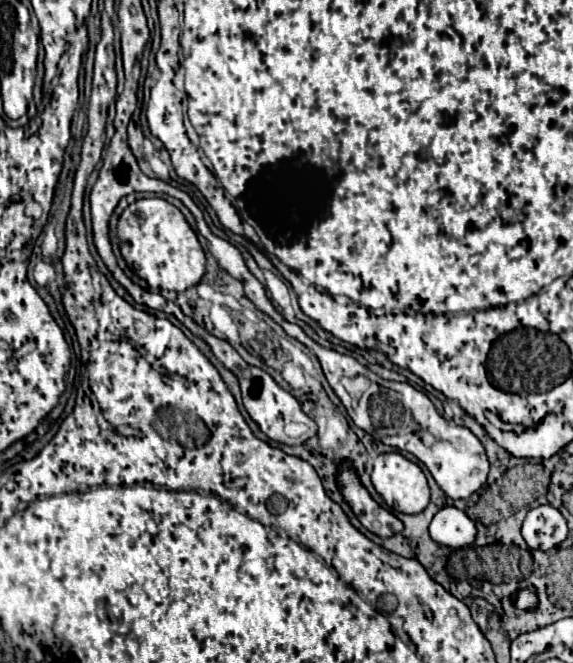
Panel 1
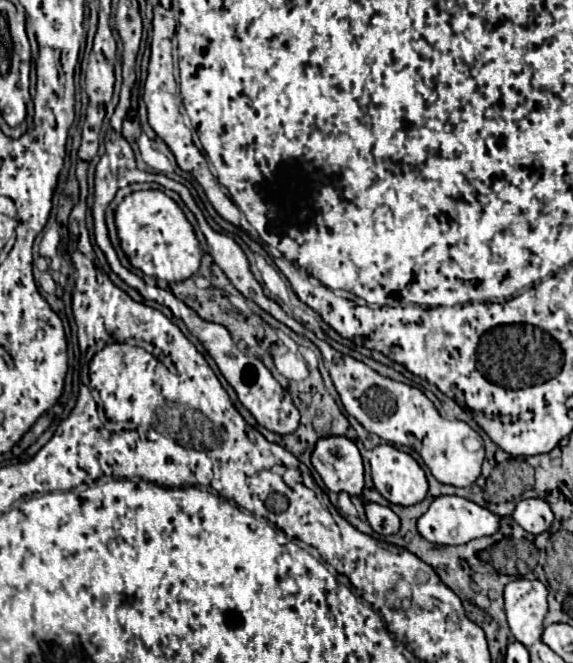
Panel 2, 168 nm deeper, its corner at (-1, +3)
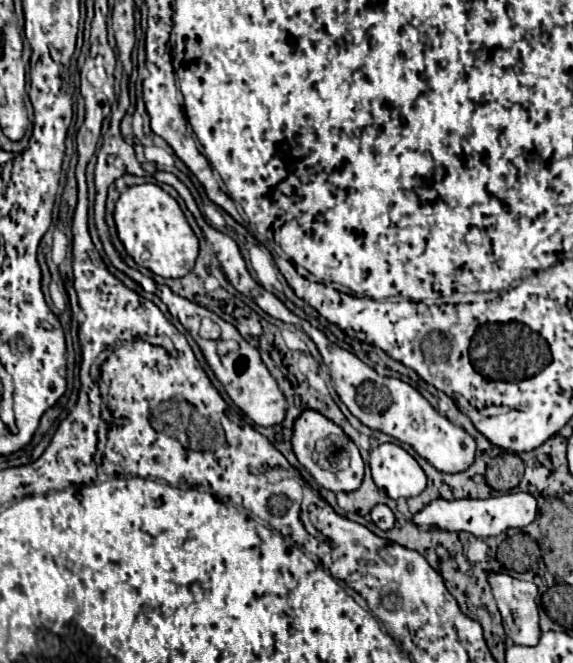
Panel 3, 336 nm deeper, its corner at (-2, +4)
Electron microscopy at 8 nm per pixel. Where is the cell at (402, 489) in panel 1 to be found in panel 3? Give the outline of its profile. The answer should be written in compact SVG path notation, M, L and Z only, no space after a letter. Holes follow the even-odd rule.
M380 444L370 452L370 470L378 488L394 500L424 492L426 474L420 464L396 444Z

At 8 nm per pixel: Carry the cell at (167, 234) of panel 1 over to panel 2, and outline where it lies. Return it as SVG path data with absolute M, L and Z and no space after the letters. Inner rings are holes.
M135 191L129 193L115 209L115 225L121 241L121 249L129 263L159 281L185 281L199 271L201 247L191 223L181 207L163 191Z

